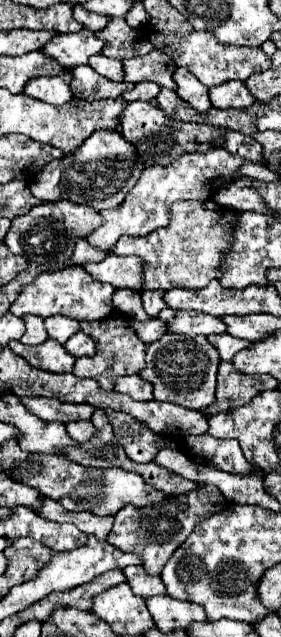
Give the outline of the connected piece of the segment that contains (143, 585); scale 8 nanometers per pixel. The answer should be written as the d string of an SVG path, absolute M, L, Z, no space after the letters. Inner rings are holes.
M128 566L128 568L124 568L124 574L128 578L132 592L138 596L148 598L148 596L156 596L156 594L166 594L162 578L148 576L148 572L144 572L144 566Z

